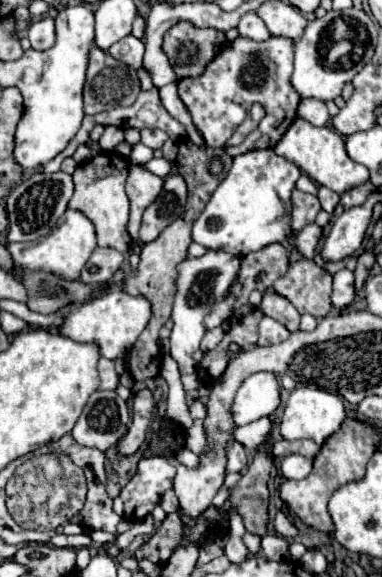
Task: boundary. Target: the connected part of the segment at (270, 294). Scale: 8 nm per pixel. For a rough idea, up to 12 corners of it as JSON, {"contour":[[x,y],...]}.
{"contour":[[268,290],[258,310],[290,332],[300,326],[298,310],[274,290]]}

